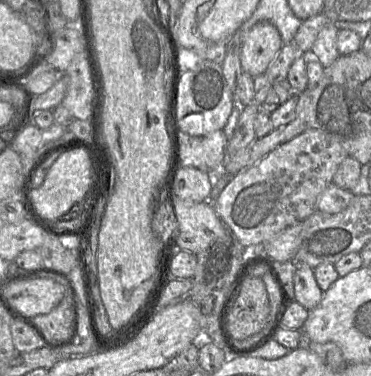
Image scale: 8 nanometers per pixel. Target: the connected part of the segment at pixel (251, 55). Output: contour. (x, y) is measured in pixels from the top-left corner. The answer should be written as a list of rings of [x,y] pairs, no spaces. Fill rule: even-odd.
[[[268,21],[255,24],[247,32],[240,49],[243,72],[253,78],[262,75],[284,43],[278,29]]]

